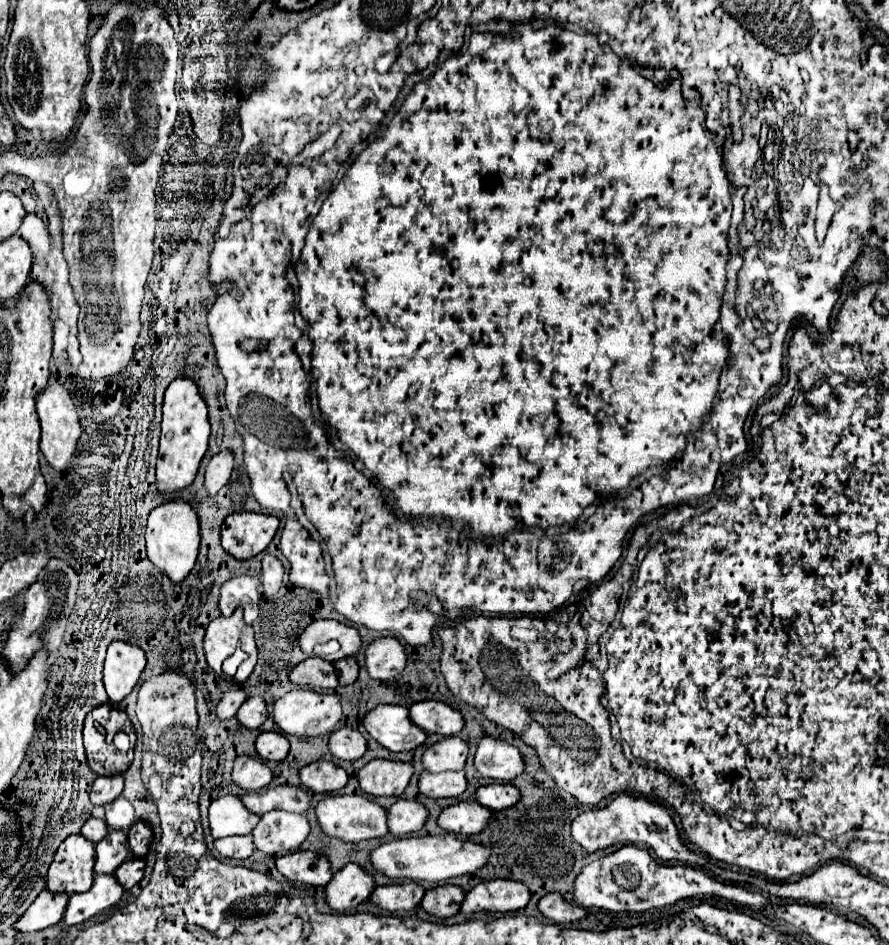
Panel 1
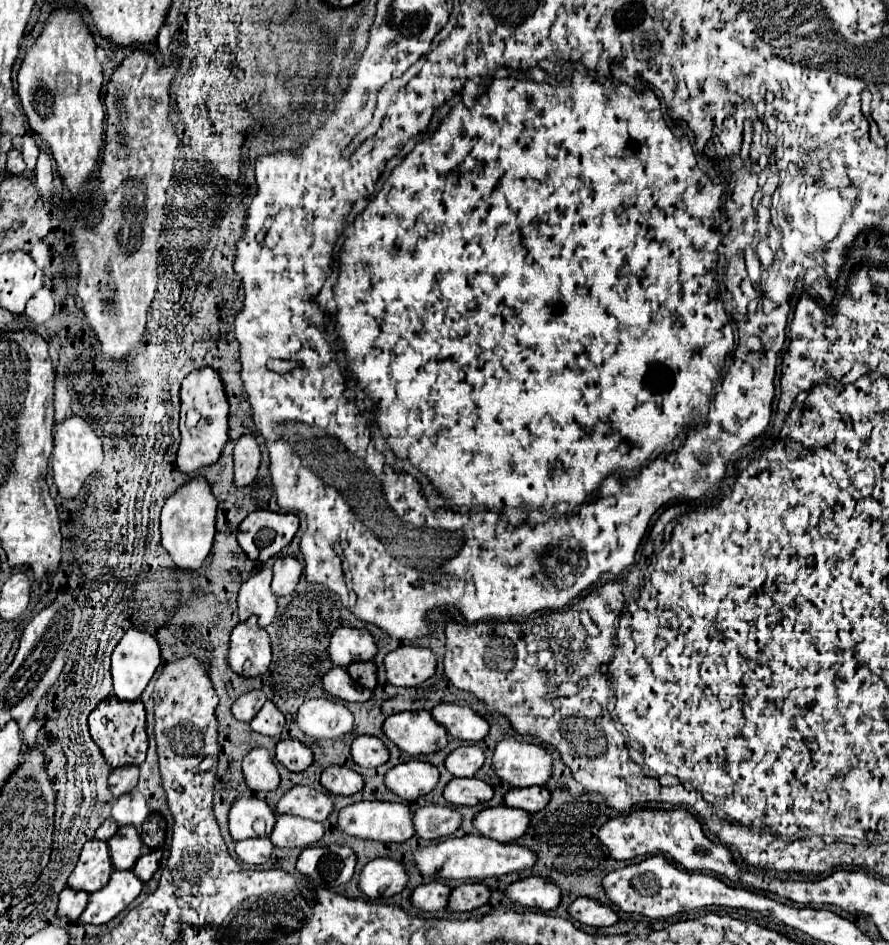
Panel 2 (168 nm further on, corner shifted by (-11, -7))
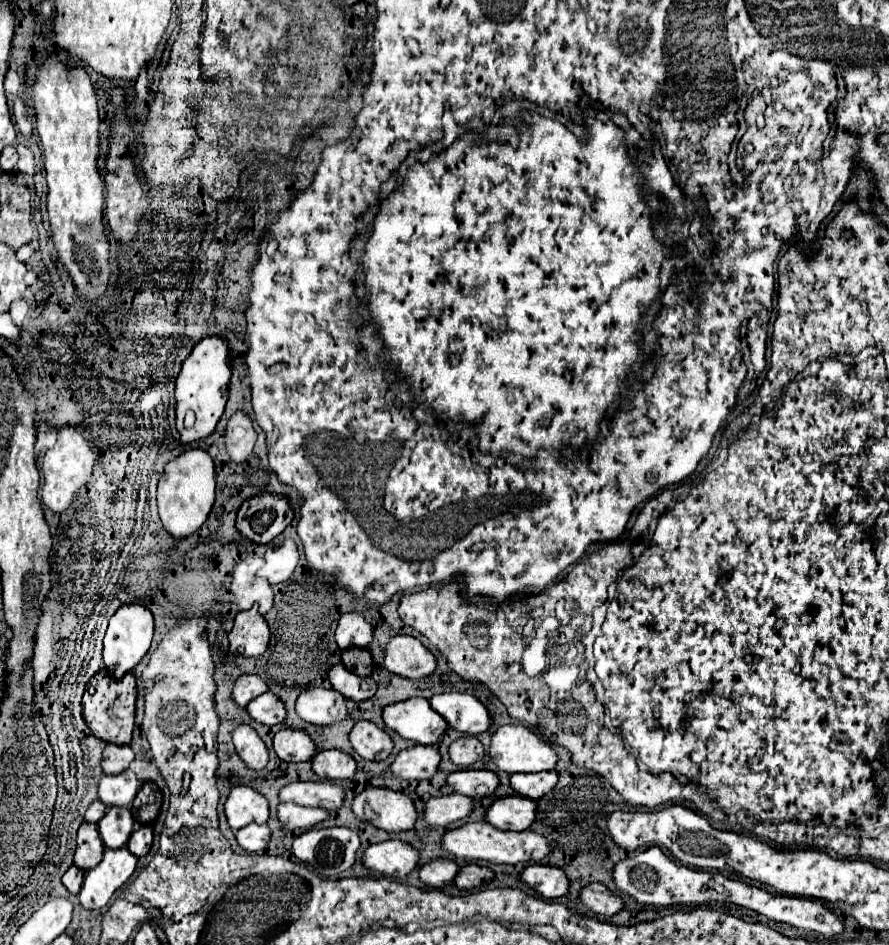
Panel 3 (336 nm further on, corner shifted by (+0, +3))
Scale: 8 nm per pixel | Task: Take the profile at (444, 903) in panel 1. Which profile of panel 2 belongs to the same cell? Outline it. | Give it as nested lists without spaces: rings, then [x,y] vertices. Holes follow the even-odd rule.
[[[461,884],[453,888],[449,898],[449,910],[453,912],[471,912],[491,898],[491,890],[485,884]]]

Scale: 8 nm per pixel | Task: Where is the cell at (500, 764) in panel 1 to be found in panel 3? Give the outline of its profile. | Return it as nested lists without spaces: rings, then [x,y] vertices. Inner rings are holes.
[[[520,724],[500,726],[492,734],[490,758],[498,770],[508,774],[552,770],[558,760],[552,746]]]

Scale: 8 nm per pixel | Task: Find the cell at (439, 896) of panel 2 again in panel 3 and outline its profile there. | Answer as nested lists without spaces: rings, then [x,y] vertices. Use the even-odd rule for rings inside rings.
[[[434,860],[434,862],[428,862],[422,866],[422,872],[420,872],[420,880],[430,886],[430,888],[436,888],[436,890],[442,890],[444,886],[450,886],[454,876],[458,872],[458,864],[452,862],[452,860]]]

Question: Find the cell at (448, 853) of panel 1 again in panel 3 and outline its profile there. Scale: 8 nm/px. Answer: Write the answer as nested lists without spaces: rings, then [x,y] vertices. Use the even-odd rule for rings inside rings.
[[[474,822],[464,824],[460,828],[448,830],[442,836],[442,854],[450,860],[486,860],[494,864],[518,864],[518,862],[530,862],[536,864],[548,854],[548,840],[536,832],[524,830],[524,832],[502,832],[492,828],[488,822]]]

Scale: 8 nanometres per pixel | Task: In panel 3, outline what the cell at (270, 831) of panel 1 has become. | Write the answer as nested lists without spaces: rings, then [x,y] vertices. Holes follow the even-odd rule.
[[[292,802],[278,804],[280,826],[288,830],[310,830],[324,818],[328,818],[328,812],[324,808],[304,808]]]

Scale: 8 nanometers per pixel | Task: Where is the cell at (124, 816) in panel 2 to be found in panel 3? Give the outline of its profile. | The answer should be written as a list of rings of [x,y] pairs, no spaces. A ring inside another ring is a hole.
[[[124,770],[122,774],[102,776],[98,784],[98,796],[108,808],[110,806],[126,808],[134,800],[138,788],[140,788],[140,782],[136,780],[136,776],[130,770]]]

